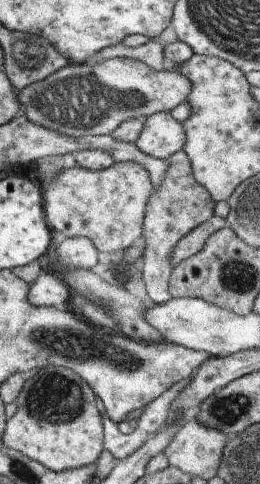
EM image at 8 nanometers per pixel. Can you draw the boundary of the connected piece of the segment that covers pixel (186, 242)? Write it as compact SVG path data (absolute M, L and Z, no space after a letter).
M210 216L210 219L197 225L189 231L182 239L179 239L171 253L171 262L176 265L179 261L198 253L202 249L204 242L216 230L228 225L224 218Z

